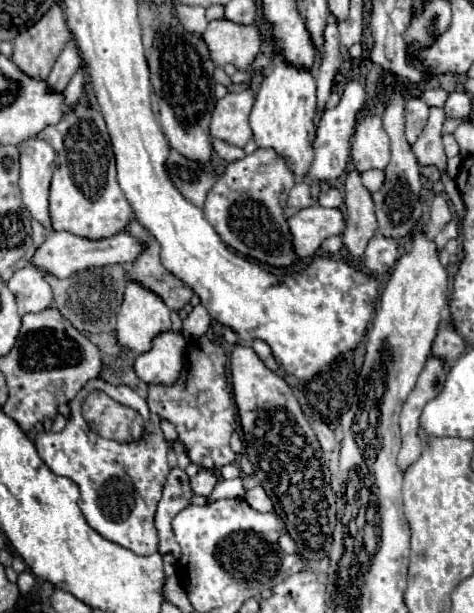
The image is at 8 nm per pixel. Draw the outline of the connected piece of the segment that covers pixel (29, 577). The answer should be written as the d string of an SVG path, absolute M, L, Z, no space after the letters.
M28 569L22 571L22 573L18 575L17 586L18 589L20 589L20 593L26 595L26 593L34 587L34 575L32 575L32 571L28 571Z

